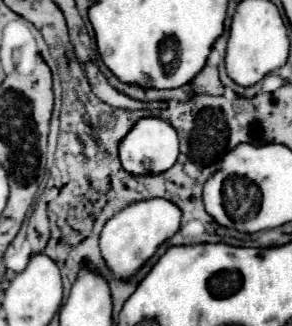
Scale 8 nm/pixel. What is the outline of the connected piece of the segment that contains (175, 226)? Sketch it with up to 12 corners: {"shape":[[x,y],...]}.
{"shape":[[167,199],[119,211],[99,241],[109,271],[131,279],[179,231]]}

